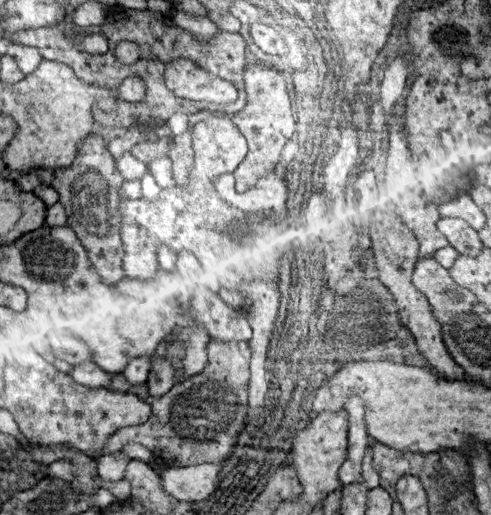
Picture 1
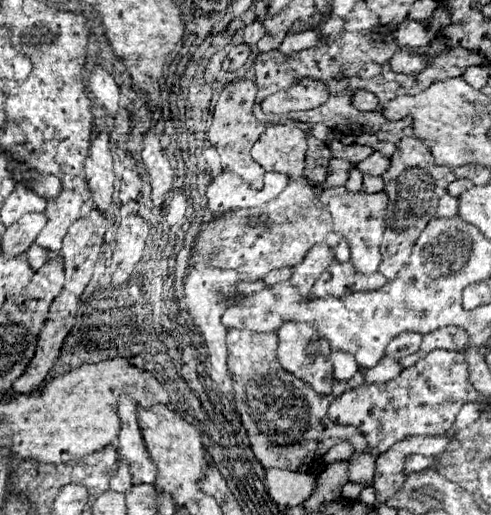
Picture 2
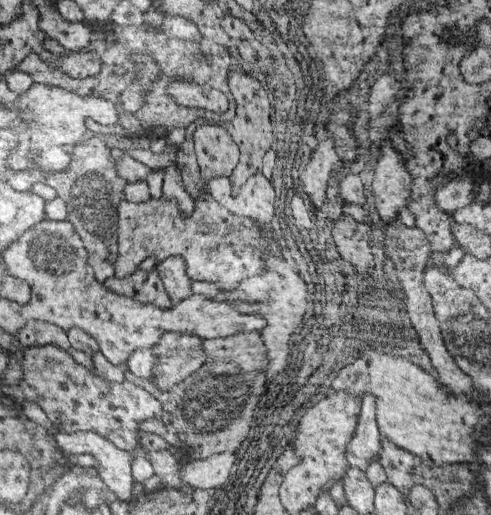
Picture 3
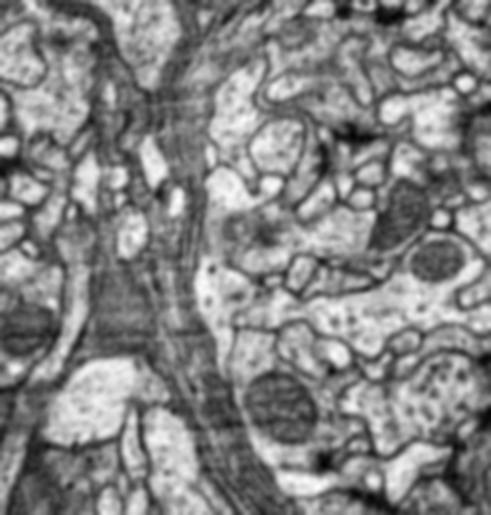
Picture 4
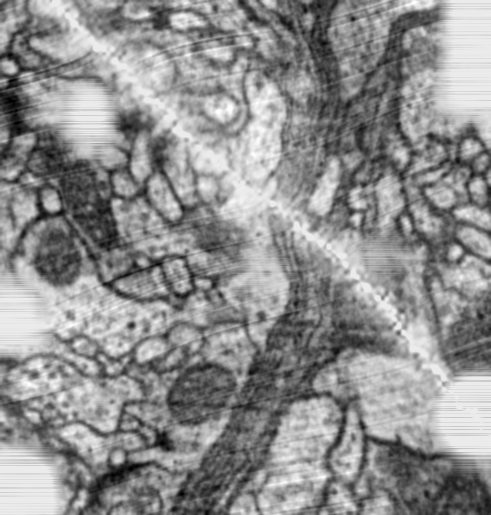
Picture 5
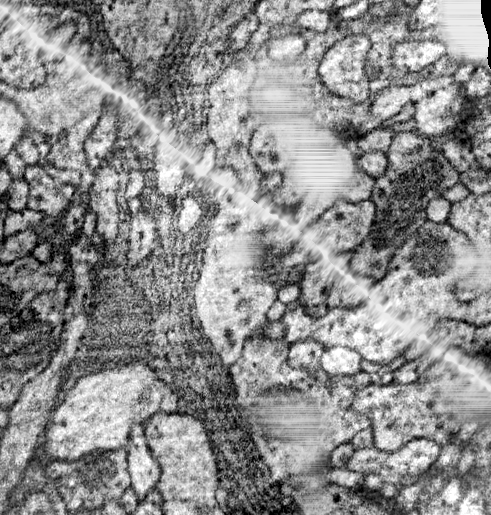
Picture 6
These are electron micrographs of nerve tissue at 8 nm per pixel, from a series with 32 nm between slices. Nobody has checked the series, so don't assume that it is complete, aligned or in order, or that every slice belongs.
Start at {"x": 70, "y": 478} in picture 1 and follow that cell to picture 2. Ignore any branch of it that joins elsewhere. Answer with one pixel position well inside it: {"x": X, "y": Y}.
{"x": 416, "y": 463}

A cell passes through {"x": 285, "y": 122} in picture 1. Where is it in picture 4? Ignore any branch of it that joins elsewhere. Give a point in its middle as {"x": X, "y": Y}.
{"x": 235, "y": 121}

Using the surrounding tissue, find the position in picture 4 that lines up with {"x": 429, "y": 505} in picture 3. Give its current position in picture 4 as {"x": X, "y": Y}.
{"x": 75, "y": 493}

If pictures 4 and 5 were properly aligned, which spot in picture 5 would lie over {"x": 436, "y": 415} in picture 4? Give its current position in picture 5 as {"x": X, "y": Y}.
{"x": 60, "y": 403}

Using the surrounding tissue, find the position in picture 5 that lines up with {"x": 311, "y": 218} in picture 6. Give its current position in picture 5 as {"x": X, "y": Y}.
{"x": 169, "y": 220}

